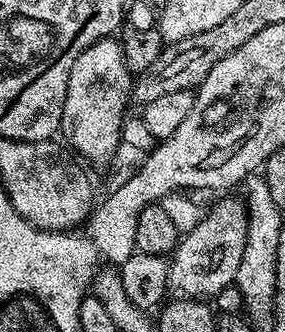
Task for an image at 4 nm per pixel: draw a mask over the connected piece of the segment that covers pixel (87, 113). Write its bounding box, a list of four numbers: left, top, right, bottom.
[59,39,133,161]

